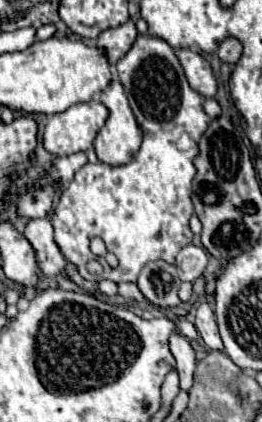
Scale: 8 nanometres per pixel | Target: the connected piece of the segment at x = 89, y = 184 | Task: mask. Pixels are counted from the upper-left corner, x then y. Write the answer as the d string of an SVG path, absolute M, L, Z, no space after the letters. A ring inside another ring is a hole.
M139 35L129 53L117 63L117 73L129 97L129 105L143 129L143 145L127 165L83 165L61 193L51 223L61 253L69 263L77 265L85 279L135 283L139 271L149 261L163 259L173 265L179 249L193 239L189 229L189 219L193 215L191 181L197 173L193 161L199 155L199 149L191 147L181 151L177 149L177 139L187 133L197 143L211 119L203 111L201 95L189 87L173 47L163 39ZM93 237L105 241L107 251L119 261L117 267L109 267L103 257L91 253L89 243ZM89 259L101 261L105 267L103 275L91 275L85 269Z

